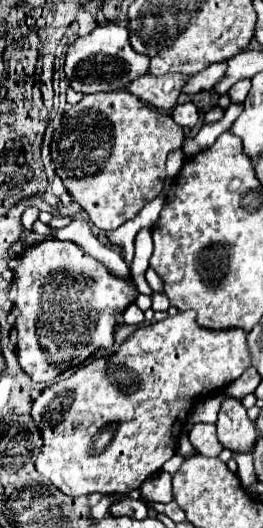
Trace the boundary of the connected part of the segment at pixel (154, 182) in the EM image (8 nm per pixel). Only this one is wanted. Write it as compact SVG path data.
M112 91L82 97L80 121L60 121L56 125L50 155L56 167L56 175L62 179L76 203L90 215L90 221L98 229L110 231L132 219L146 203L150 203L164 191L166 157L168 153L180 149L182 143L182 127L174 125L168 113L160 113L128 91Z

